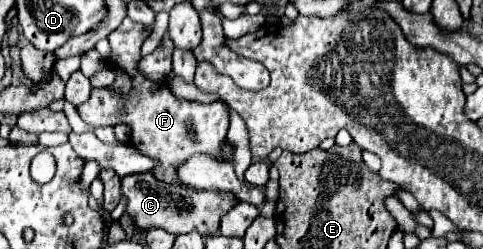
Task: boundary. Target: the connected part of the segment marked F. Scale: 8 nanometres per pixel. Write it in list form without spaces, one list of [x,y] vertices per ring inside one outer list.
[[[124,19],[118,29],[114,29],[108,35],[112,55],[110,61],[118,73],[116,81],[110,87],[104,89],[92,89],[92,95],[86,103],[78,105],[78,113],[84,123],[92,127],[104,127],[104,125],[118,125],[126,123],[130,125],[130,143],[134,143],[136,149],[142,153],[154,157],[160,161],[158,169],[152,169],[152,173],[160,181],[178,181],[174,169],[178,163],[186,161],[194,153],[210,153],[214,157],[222,159],[232,159],[226,157],[220,151],[222,141],[226,139],[226,131],[230,125],[230,115],[228,115],[228,105],[224,101],[214,101],[214,103],[190,103],[182,101],[172,95],[168,85],[164,81],[148,81],[142,77],[136,69],[140,61],[140,47],[148,33],[134,23],[132,19]]]

